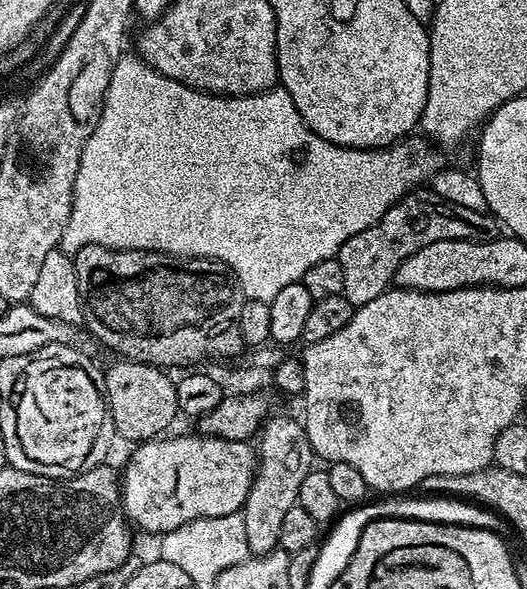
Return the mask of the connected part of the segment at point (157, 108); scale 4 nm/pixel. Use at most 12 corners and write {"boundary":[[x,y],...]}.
{"boundary":[[114,60],[61,247],[270,303],[432,178]]}

